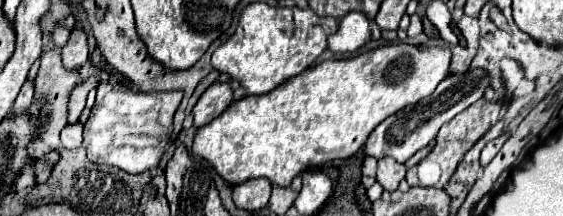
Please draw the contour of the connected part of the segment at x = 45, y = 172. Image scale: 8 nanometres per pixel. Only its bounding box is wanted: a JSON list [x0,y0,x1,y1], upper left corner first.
[34,150,60,184]

